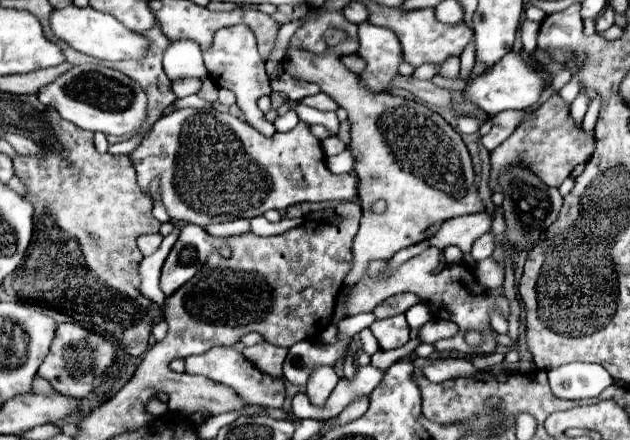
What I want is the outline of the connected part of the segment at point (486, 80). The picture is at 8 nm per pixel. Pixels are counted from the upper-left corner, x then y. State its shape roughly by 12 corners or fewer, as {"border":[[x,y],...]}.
{"border":[[511,51],[463,93],[489,117],[537,105],[545,71]]}

